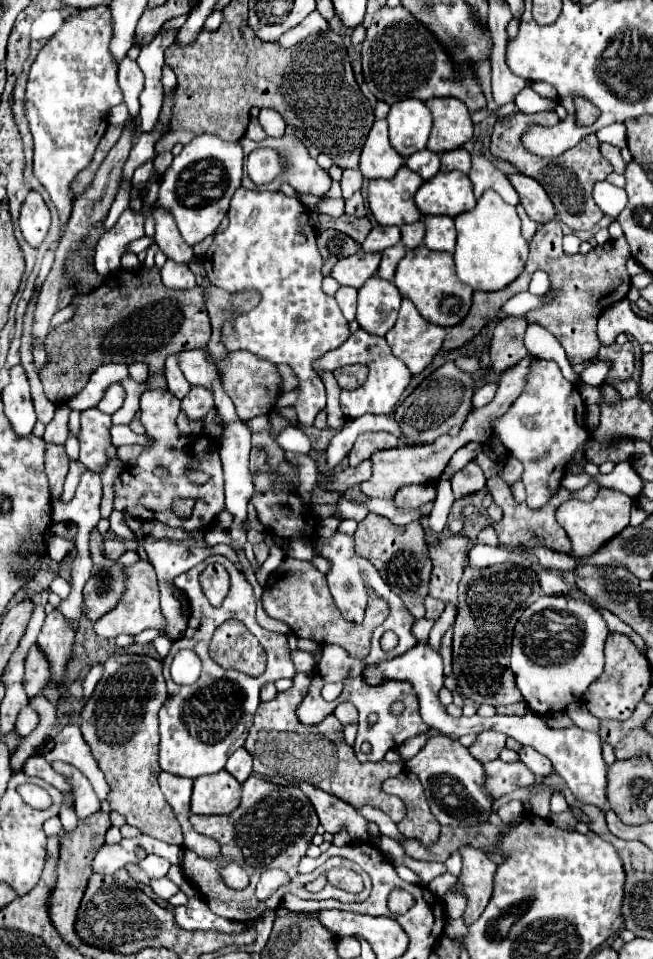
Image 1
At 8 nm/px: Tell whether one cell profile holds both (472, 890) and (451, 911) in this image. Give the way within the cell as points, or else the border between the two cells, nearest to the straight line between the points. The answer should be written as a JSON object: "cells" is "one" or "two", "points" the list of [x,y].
{"cells":"two","points":[[450,891],[459,892],[461,896],[465,897],[465,909],[464,912],[461,914],[461,918]]}

